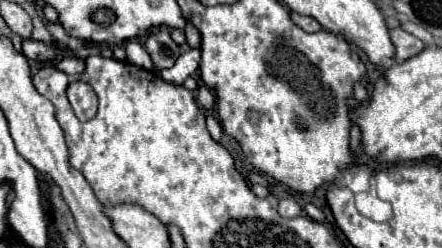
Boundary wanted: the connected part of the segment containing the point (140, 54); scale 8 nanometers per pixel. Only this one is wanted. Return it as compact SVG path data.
M128 41L126 43L126 55L128 55L130 63L134 63L134 65L138 65L142 69L152 69L152 59L138 41Z

